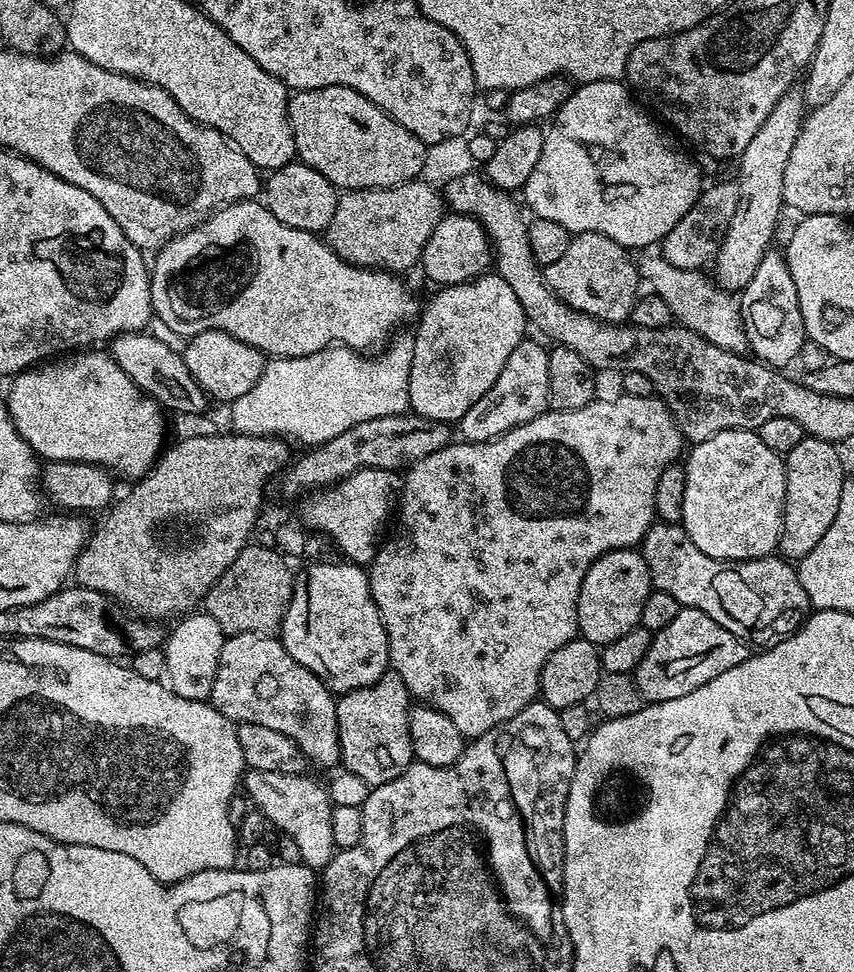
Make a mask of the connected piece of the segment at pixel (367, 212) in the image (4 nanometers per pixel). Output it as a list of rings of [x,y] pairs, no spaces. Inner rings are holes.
[[[417,178],[407,184],[399,184],[393,188],[353,188],[337,195],[336,213],[330,218],[330,226],[326,229],[328,244],[346,263],[359,268],[375,268],[381,272],[404,274],[407,268],[421,263],[424,247],[434,234],[434,226],[446,214],[446,201],[439,191],[436,192],[424,181]]]

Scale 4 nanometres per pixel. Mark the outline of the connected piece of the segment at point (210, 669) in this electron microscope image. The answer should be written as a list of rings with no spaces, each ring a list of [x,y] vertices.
[[[203,610],[177,619],[173,632],[167,633],[162,645],[166,658],[167,683],[172,691],[187,700],[208,700],[212,694],[212,679],[218,674],[218,658],[226,639],[222,626]]]

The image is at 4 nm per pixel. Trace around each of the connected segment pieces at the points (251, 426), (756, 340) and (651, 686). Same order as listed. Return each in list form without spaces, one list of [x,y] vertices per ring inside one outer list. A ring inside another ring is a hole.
[[[396,334],[389,339],[386,347],[379,353],[381,356],[378,357],[377,360],[367,360],[367,358],[364,357],[367,355],[343,346],[323,348],[322,350],[318,350],[309,356],[281,356],[279,358],[269,359],[267,363],[265,363],[262,378],[258,378],[258,382],[254,382],[254,386],[250,390],[246,390],[246,394],[242,394],[242,398],[231,401],[231,431],[242,436],[274,436],[277,438],[287,438],[292,442],[297,440],[300,444],[308,444],[304,446],[315,446],[318,444],[324,444],[330,438],[338,438],[338,434],[342,434],[346,430],[350,430],[350,426],[354,426],[363,420],[369,420],[370,418],[382,418],[383,416],[405,415],[405,413],[409,411],[408,391],[410,390],[410,362],[414,362],[414,335],[400,335],[404,334]]]
[[[770,250],[764,255],[758,270],[754,270],[754,278],[750,278],[750,282],[742,290],[738,303],[751,355],[769,368],[784,370],[792,359],[795,361],[799,357],[806,337],[804,315],[787,268],[785,253],[776,251]]]
[[[681,607],[670,626],[662,626],[662,630],[654,633],[650,650],[646,650],[646,658],[642,658],[636,668],[634,679],[640,691],[640,699],[657,704],[670,698],[682,698],[682,694],[690,694],[690,690],[706,686],[706,682],[718,678],[718,674],[734,670],[734,666],[748,659],[749,655],[749,645],[730,634],[726,626],[718,626],[710,614]]]

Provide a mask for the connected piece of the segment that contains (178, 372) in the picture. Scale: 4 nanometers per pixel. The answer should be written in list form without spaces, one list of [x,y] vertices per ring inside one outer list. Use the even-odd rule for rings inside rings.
[[[151,331],[127,332],[114,337],[110,341],[110,355],[114,362],[118,362],[118,366],[122,366],[122,370],[126,370],[126,374],[130,374],[130,378],[147,396],[152,397],[169,413],[194,414],[209,411],[210,397],[202,390],[202,386],[198,386],[198,382],[194,382],[194,374],[186,370],[183,355],[166,346],[166,342],[153,336]]]

